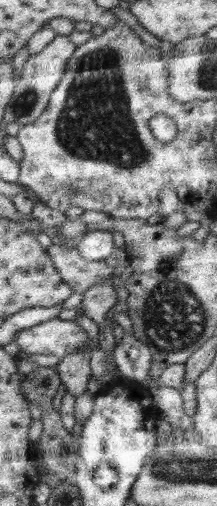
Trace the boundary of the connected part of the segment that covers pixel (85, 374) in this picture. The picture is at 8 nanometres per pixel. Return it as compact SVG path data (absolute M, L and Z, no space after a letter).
M78 350L63 357L56 366L61 383L73 396L87 391L87 383L91 377L90 356L90 351Z

